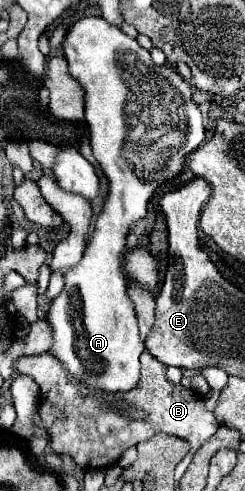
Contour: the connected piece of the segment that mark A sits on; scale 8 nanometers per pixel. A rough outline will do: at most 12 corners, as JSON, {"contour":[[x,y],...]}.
{"contour":[[102,16],[66,30],[110,182],[46,314],[94,390],[140,380],[126,236],[202,144],[192,88]]}

